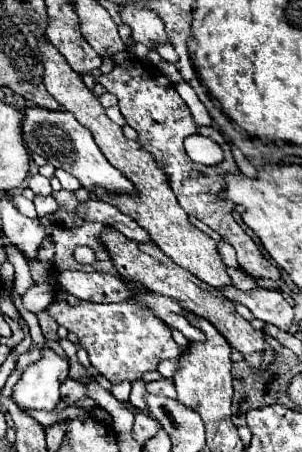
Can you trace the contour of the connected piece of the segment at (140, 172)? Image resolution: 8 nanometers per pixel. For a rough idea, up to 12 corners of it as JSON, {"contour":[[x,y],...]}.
{"contour":[[41,39],[49,93],[93,133],[139,199],[101,199],[133,217],[179,267],[233,285],[217,243],[189,223],[165,173],[105,115]]}

